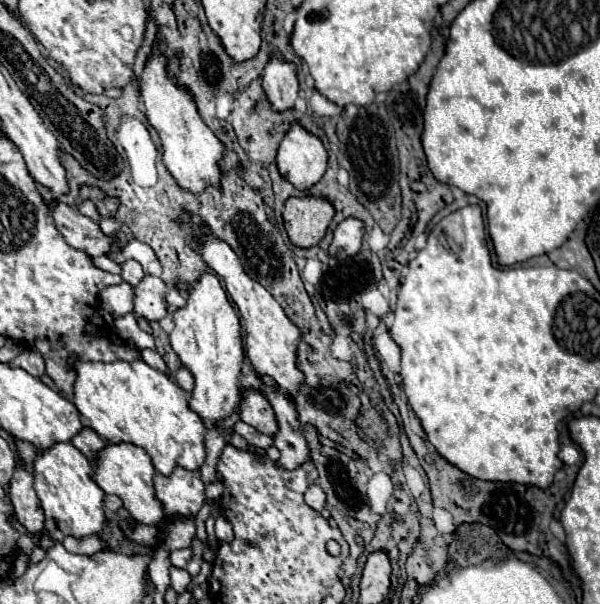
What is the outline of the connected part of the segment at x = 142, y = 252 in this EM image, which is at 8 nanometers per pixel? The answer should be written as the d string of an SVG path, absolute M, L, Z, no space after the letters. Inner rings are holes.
M136 238L129 240L123 249L111 251L108 256L118 264L125 262L127 259L135 259L143 266L143 270L146 274L149 263L156 259L152 248Z

